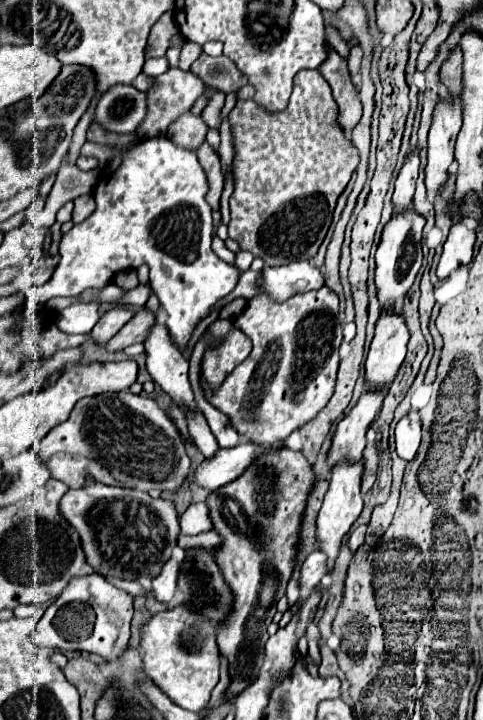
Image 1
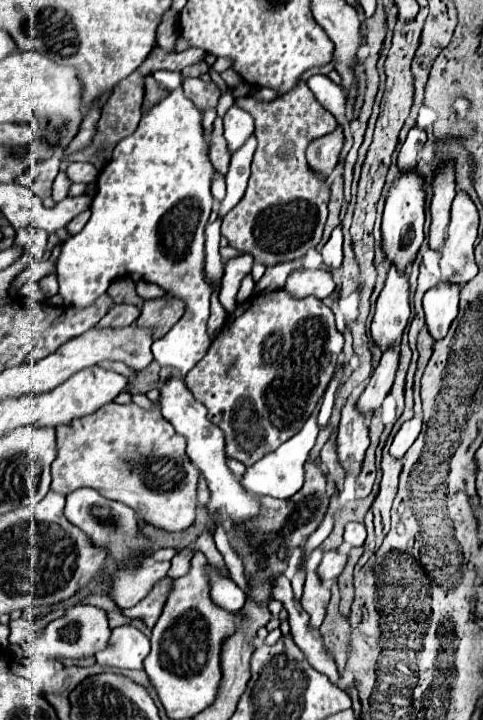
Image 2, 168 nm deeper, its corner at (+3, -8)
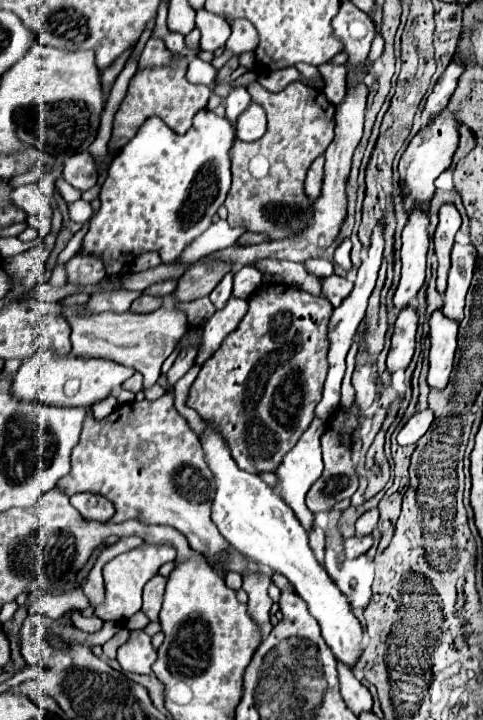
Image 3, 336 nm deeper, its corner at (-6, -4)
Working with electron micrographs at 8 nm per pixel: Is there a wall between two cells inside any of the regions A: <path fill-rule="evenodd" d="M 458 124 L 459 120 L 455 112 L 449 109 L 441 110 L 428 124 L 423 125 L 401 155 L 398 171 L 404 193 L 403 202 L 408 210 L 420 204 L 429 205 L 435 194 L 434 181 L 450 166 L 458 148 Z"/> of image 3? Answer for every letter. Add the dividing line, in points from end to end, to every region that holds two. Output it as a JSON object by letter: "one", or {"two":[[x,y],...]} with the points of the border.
{"A":"one"}

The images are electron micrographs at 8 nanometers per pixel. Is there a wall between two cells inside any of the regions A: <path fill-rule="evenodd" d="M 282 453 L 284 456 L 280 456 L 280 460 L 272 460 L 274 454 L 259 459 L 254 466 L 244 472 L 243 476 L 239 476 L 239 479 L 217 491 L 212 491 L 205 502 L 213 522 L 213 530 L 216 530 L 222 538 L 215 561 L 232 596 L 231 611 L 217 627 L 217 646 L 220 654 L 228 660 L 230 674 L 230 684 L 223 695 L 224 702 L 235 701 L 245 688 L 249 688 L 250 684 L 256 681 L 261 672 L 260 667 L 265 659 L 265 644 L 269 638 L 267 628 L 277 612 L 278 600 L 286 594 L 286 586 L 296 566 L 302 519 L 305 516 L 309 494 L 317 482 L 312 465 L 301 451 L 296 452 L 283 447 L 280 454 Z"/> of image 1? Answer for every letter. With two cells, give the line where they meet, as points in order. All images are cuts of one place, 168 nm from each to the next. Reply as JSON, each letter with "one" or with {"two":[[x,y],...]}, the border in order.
{"A":"one"}

